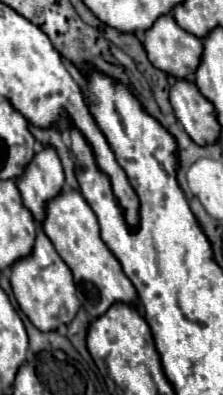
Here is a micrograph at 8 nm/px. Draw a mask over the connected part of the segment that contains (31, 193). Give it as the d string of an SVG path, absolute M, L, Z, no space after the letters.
M44 147L36 153L16 185L22 193L24 207L28 207L32 217L42 223L44 203L64 189L64 171L56 151L52 147Z

